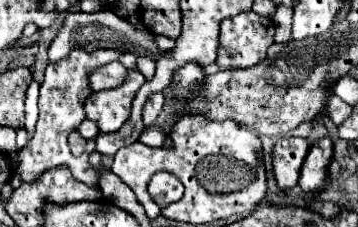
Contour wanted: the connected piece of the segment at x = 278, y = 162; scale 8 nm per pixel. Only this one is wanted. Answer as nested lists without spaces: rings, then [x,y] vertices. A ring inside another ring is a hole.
[[[283,138],[273,152],[273,172],[281,190],[289,190],[297,184],[299,168],[307,156],[309,142],[305,138]]]

